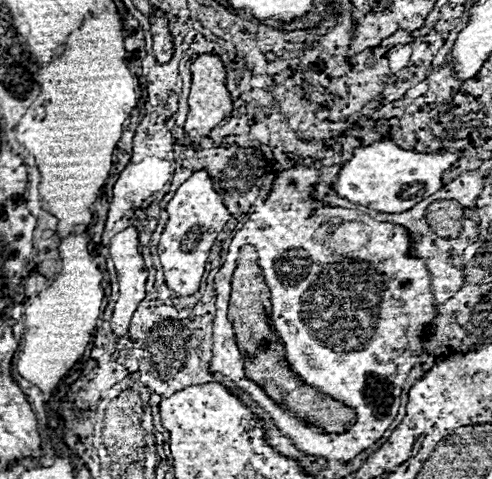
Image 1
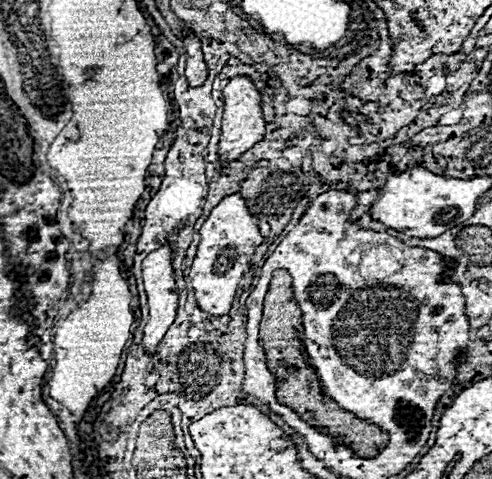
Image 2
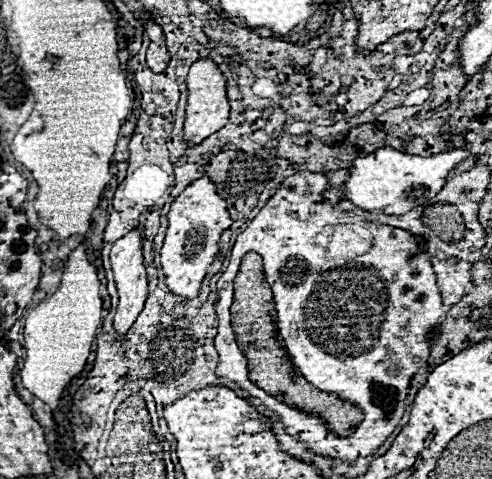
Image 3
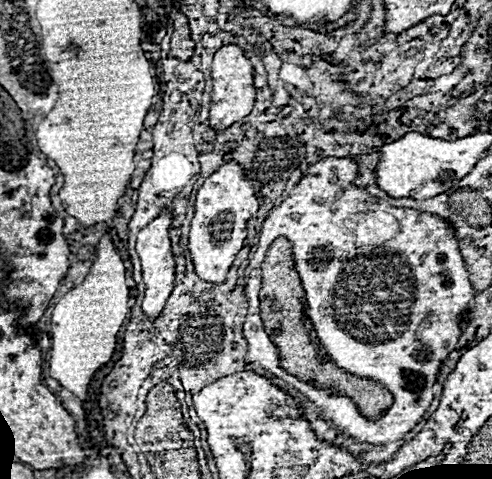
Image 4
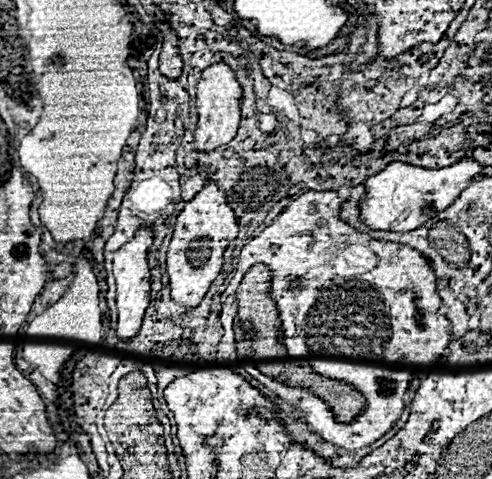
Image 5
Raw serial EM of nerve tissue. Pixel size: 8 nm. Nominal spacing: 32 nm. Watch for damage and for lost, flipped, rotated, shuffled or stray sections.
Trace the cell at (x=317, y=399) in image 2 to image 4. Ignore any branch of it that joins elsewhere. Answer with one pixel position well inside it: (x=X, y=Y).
(x=283, y=300)

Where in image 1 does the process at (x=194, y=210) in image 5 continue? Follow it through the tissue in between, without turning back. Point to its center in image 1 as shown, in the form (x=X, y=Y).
(x=197, y=213)

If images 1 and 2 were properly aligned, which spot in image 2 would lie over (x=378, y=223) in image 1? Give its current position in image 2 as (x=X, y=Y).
(x=410, y=248)

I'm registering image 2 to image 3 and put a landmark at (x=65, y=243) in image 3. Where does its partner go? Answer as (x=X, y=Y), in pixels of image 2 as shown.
(x=97, y=254)

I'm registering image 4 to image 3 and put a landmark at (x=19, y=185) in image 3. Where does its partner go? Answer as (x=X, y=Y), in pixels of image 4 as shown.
(x=45, y=175)

